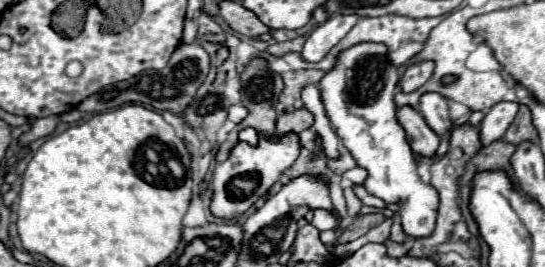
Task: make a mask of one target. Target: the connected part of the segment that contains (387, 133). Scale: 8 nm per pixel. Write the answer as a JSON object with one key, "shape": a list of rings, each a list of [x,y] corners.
{"shape":[[[361,42],[343,50],[335,66],[319,82],[321,102],[343,146],[369,172],[365,190],[383,198],[387,204],[401,202],[399,216],[405,234],[421,238],[429,236],[435,228],[439,194],[419,178],[413,150],[403,134],[403,126],[395,118],[397,108],[393,96],[399,84],[399,70],[389,62],[387,52],[387,46],[377,42]]]}

